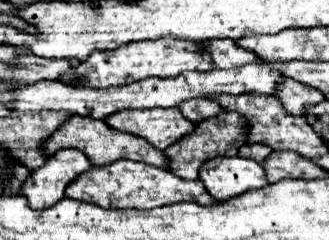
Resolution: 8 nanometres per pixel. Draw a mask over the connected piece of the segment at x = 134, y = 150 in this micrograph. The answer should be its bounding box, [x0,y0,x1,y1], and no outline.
[46,116,168,168]

